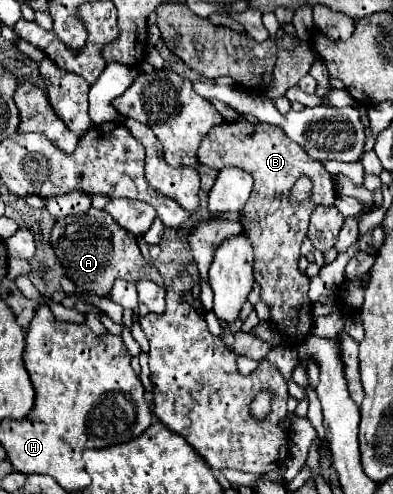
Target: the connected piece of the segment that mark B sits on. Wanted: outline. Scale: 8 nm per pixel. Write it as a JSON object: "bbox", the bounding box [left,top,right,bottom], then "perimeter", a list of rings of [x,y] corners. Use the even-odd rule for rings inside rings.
{"bbox":[198,123,336,345],"perimeter":[[[220,123],[212,127],[198,147],[198,159],[202,165],[212,169],[240,167],[254,177],[254,189],[250,201],[240,211],[240,223],[244,227],[244,237],[252,241],[254,247],[254,267],[256,281],[260,285],[260,299],[270,307],[270,319],[290,343],[300,345],[312,329],[312,301],[308,299],[310,279],[298,269],[300,245],[308,233],[310,213],[316,205],[334,205],[336,189],[332,175],[322,167],[322,163],[310,159],[298,143],[288,139],[278,127],[266,123]],[[298,177],[310,177],[312,193],[310,199],[292,203],[290,191]]]}

